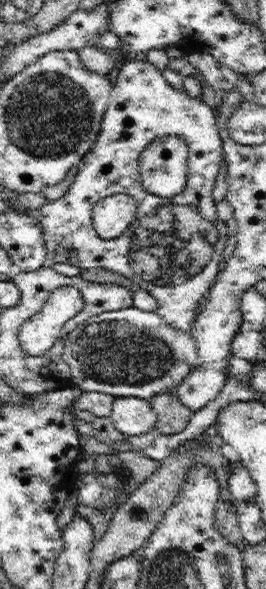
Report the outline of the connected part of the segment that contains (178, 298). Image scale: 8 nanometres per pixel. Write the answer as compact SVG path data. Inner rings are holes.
M128 60L128 62L124 62L124 64L122 64L122 68L120 68L113 77L115 80L114 90L111 91L108 106L103 114L97 139L94 141L92 148L83 156L74 182L72 182L72 184L68 187L67 193L64 196L61 196L58 200L49 201L47 204L42 205L42 207L38 210L31 212L29 216L34 216L38 222L42 224L42 229L44 229L47 250L47 254L45 256L45 266L50 267L52 264L62 263L79 267L80 269L104 268L106 270L119 272L120 274L126 276L126 278L129 278L133 282L135 288L146 289L146 292L150 292L154 295L154 297L156 297L156 300L158 300L158 308L154 311L156 311L158 315L162 316L168 324L174 325L174 328L178 328L191 334L193 322L195 321L196 316L198 316L198 313L196 313L195 310L198 306L200 306L200 300L204 296L206 290L210 289L218 278L218 272L220 272L218 265L223 260L223 250L226 248L226 239L229 235L226 231L228 228L226 227L225 222L220 222L218 220L218 215L216 215L216 202L212 197L212 190L214 190L214 184L216 184L216 176L218 176L218 170L220 170L220 164L222 164L223 160L221 136L219 135L219 130L215 123L215 109L206 104L202 98L191 98L184 89L174 88L162 77L161 71L158 68L155 68L150 62ZM164 135L178 135L180 137L184 137L184 139L186 139L186 144L188 144L188 174L186 175L186 188L184 188L178 196L174 196L172 200L154 196L153 194L146 192L142 186L138 170L138 159L141 152L144 148L146 148L146 145L151 140ZM122 193L133 196L138 203L137 216L134 220L133 227L126 229L119 238L114 238L110 241L104 240L98 236L95 225L92 222L94 204L96 204L98 200L102 200L102 198Z

